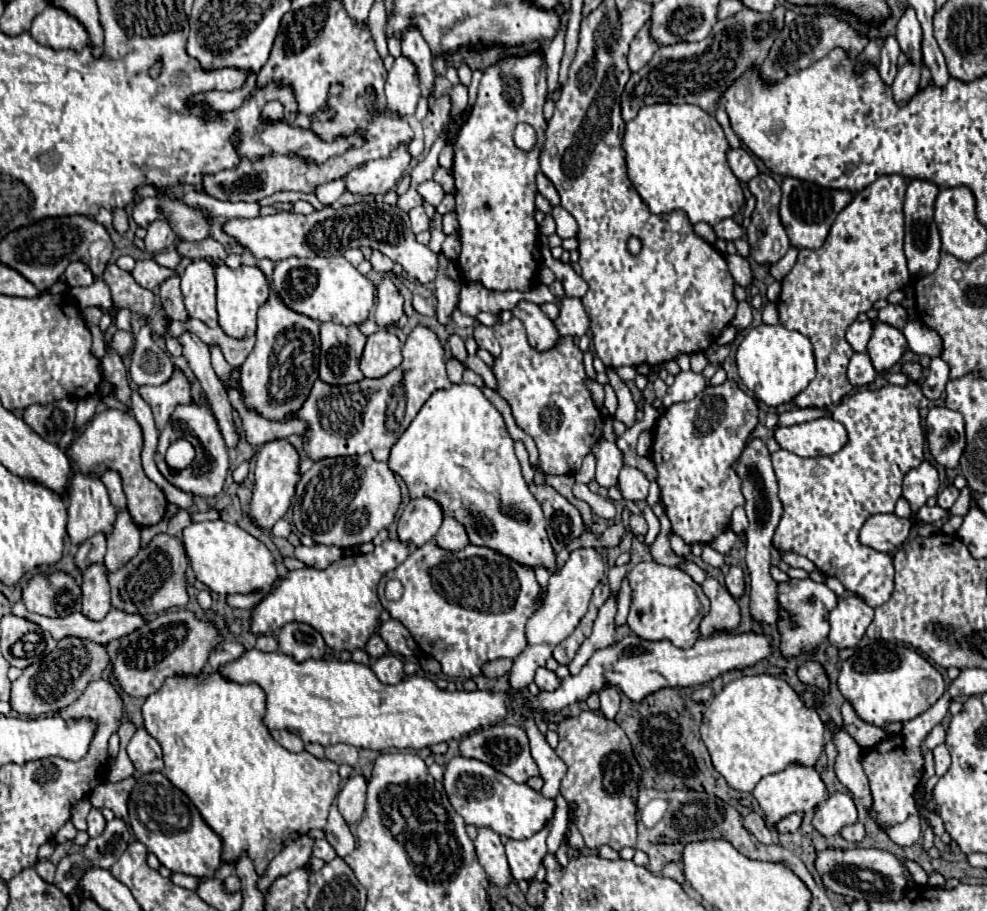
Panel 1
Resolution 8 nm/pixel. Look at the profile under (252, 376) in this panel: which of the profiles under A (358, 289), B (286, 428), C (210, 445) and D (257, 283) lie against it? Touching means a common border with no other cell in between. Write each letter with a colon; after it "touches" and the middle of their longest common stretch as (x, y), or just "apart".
A: touches (292, 308)
B: touches (257, 413)
C: apart
D: touches (257, 311)

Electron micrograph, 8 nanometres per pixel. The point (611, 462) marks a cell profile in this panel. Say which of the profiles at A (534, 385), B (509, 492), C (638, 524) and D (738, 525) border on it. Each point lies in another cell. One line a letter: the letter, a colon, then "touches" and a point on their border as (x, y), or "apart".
A: touches (594, 444)
B: apart
C: apart
D: apart

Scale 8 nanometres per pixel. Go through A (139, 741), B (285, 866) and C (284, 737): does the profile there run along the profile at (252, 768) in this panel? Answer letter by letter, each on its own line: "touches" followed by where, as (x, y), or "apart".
A: touches (158, 743)
B: touches (280, 852)
C: touches (281, 744)

